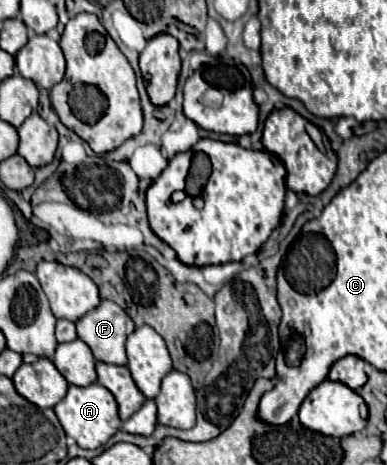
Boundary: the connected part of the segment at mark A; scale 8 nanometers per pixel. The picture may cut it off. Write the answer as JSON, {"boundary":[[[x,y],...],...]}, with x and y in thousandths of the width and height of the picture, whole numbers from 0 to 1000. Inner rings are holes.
{"boundary":[[[240,824],[225,832],[183,828],[173,837],[173,849],[137,875],[137,884],[147,888],[147,901],[158,905],[168,931],[189,940],[199,957],[214,966],[251,966],[313,923],[313,901],[302,892],[302,862],[287,849],[287,841],[256,824]]]}

